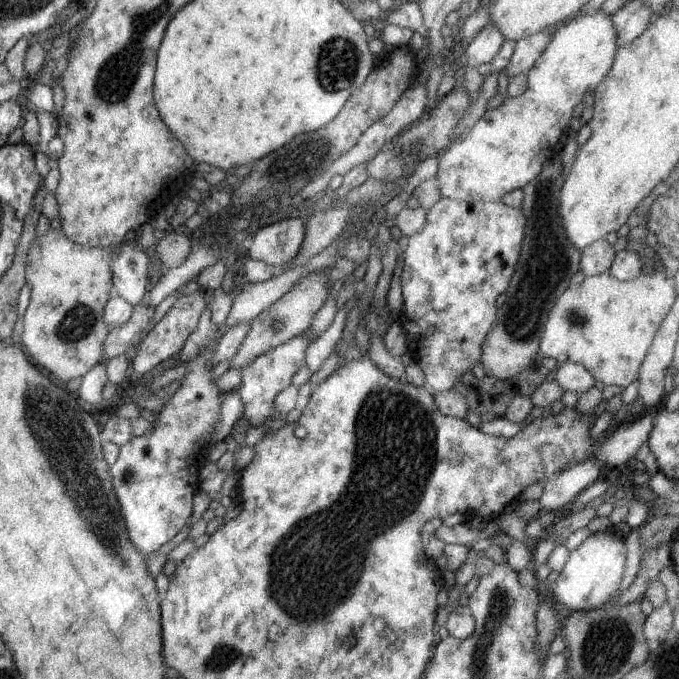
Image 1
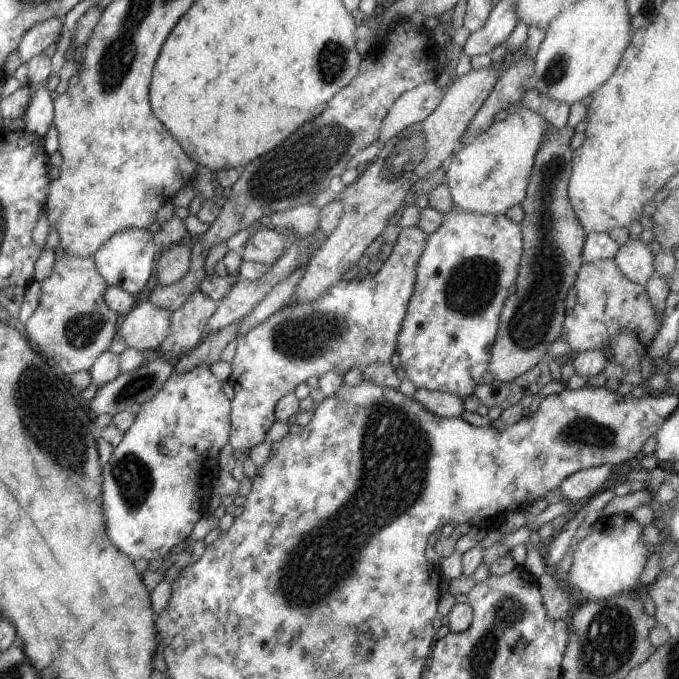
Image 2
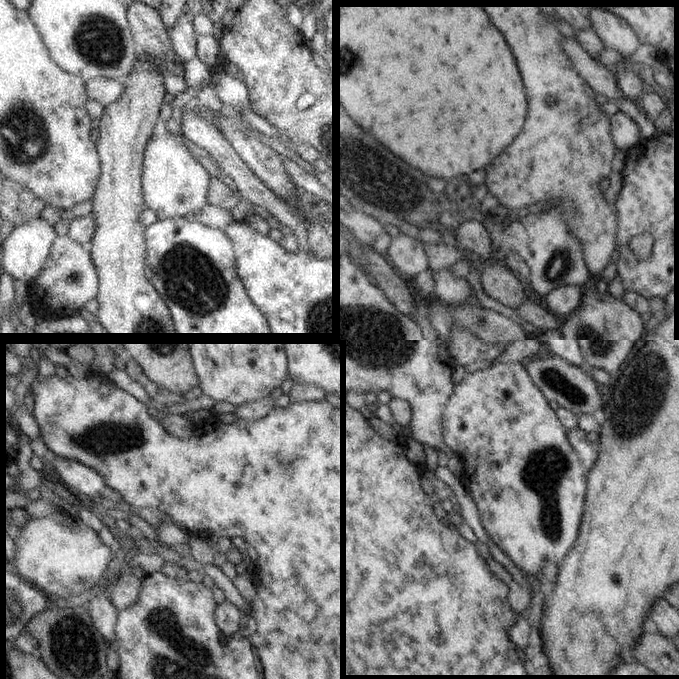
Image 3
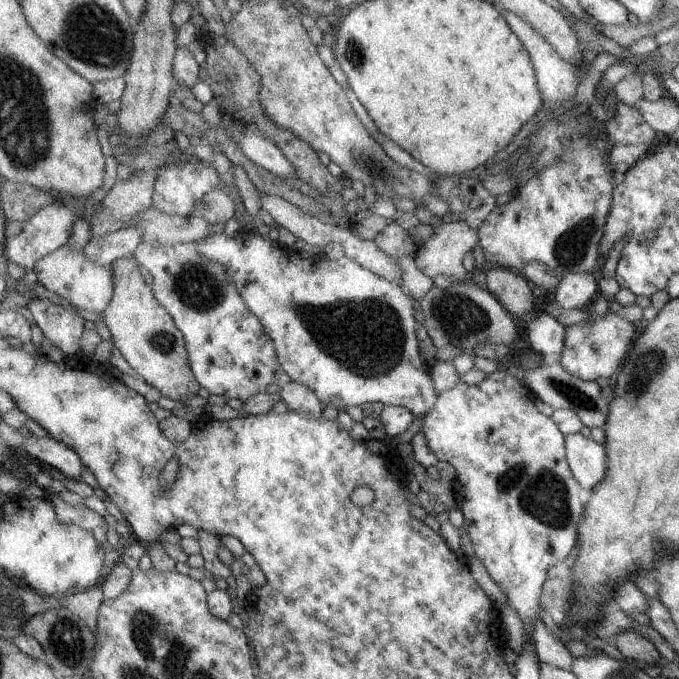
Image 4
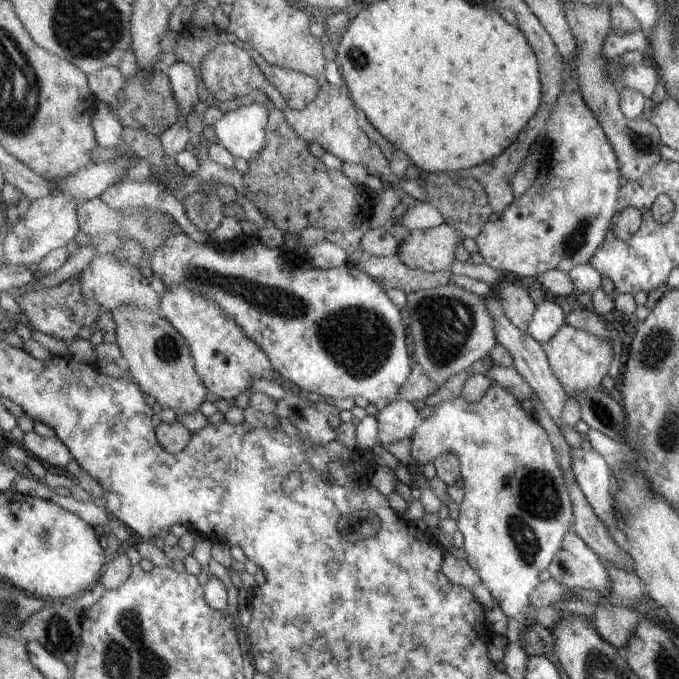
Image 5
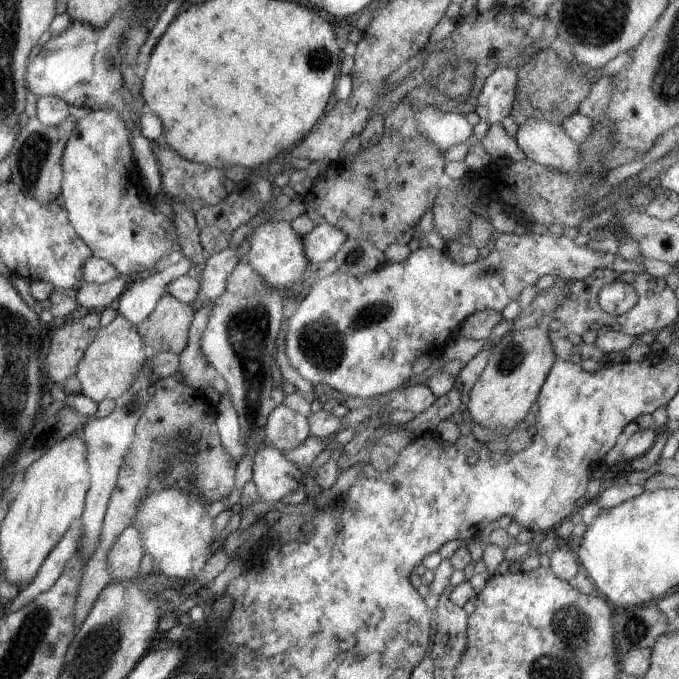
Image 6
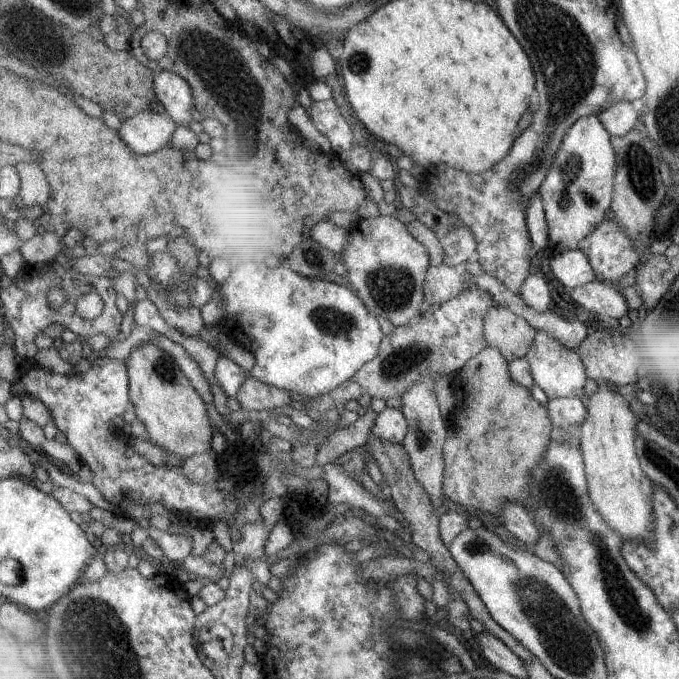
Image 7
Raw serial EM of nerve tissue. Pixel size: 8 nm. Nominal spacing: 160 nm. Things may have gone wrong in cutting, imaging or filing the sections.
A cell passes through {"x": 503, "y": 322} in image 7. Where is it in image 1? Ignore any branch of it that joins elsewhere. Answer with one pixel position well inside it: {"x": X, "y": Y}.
{"x": 174, "y": 250}

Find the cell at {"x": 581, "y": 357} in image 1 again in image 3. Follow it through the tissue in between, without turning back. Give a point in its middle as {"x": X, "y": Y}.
{"x": 68, "y": 279}

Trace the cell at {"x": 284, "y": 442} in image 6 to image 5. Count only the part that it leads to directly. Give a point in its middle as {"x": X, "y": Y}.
{"x": 398, "y": 420}

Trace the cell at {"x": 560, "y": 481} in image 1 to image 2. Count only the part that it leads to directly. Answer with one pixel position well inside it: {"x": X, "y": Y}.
{"x": 592, "y": 482}

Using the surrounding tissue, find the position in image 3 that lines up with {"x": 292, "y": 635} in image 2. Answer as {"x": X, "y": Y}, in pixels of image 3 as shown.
{"x": 392, "y": 630}

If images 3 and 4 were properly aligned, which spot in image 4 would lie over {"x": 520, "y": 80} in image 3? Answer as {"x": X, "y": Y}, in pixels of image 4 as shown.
{"x": 526, "y": 73}

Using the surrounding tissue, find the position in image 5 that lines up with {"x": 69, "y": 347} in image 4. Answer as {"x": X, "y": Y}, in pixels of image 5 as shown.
{"x": 69, "y": 347}

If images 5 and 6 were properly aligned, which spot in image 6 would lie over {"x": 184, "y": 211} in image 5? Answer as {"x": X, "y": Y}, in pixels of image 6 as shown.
{"x": 494, "y": 211}

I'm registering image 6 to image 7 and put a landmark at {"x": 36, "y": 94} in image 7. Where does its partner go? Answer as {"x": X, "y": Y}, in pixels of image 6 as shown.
{"x": 642, "y": 94}

